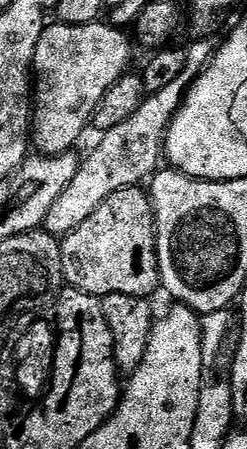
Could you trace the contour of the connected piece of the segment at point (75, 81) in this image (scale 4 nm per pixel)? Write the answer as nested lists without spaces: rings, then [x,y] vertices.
[[[102,20],[88,25],[51,23],[44,28],[37,43],[33,66],[33,124],[30,131],[34,148],[39,148],[36,150],[42,156],[56,157],[72,152],[76,148],[75,144],[82,139],[83,132],[92,124],[106,92],[128,72],[133,41],[128,34],[127,38],[123,33],[126,32],[122,28]]]

